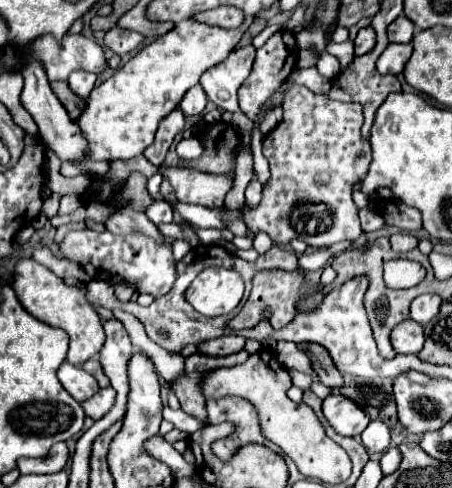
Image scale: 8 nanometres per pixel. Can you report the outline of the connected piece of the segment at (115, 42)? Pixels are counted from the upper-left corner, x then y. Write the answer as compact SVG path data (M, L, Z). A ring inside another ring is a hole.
M115 25L111 31L105 33L105 45L115 51L117 55L125 55L129 51L133 51L139 43L143 43L143 35L139 35L137 31L131 29L123 29L119 25Z

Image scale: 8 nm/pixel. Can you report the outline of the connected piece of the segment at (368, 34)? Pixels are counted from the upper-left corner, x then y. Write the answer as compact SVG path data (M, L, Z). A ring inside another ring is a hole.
M365 27L355 37L355 55L365 55L375 47L375 31L373 27Z

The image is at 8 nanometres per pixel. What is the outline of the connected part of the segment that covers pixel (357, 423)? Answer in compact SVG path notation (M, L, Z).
M335 393L323 401L323 415L329 425L347 437L357 437L369 425L369 415L359 409L351 399Z

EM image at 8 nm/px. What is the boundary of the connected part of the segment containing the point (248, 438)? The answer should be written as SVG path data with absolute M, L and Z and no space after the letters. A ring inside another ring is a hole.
M223 397L223 399L205 399L207 409L207 423L223 423L231 421L237 425L235 431L228 438L216 441L212 445L212 451L222 461L228 461L235 447L241 443L265 443L267 447L275 449L275 443L269 443L269 439L263 437L259 427L259 413L247 399L235 399L235 397Z

